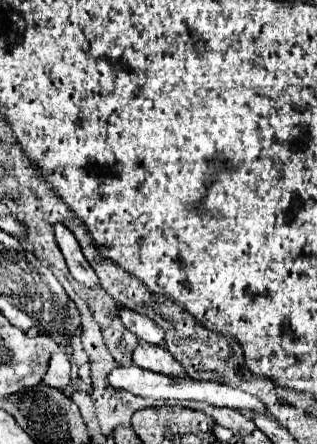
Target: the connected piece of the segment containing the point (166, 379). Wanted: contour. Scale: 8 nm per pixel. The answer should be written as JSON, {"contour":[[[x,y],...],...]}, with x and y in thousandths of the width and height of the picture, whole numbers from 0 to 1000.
{"contour":[[[379,824],[366,833],[353,833],[353,842],[341,847],[341,860],[353,874],[372,874],[372,878],[404,878],[429,892],[467,892],[467,896],[498,896],[498,901],[637,901],[637,905],[656,905],[669,914],[694,914],[694,919],[732,919],[744,928],[763,928],[763,932],[789,932],[789,928],[808,928],[808,932],[845,932],[839,914],[795,887],[776,887],[770,878],[751,878],[751,874],[732,874],[732,869],[713,869],[713,865],[694,865],[694,860],[662,860],[662,856],[606,856],[606,851],[543,851],[543,847],[524,847],[524,842],[492,842],[479,833],[448,833],[435,824]]]}

